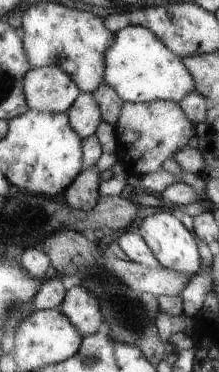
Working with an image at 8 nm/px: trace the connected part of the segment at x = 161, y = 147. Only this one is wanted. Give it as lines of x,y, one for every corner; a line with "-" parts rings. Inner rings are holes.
158,100
148,103
123,102
116,131
116,156
128,175
152,174
162,171
166,160
174,159
174,154
188,144
194,132
194,124
186,117
176,102

